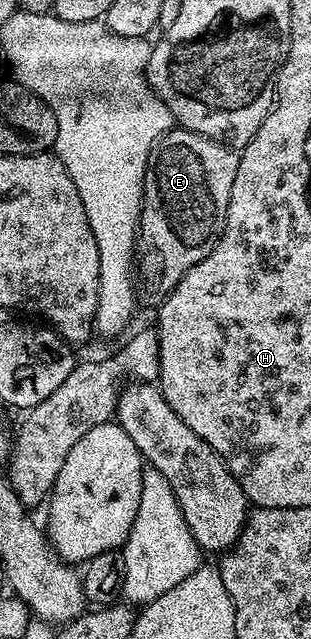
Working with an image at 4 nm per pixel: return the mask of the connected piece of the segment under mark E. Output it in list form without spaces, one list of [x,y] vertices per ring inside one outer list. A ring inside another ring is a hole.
[[[173,128],[164,135],[156,144],[156,149],[152,151],[152,157],[148,159],[148,171],[144,177],[144,207],[140,210],[140,232],[138,235],[138,278],[144,286],[152,294],[160,294],[166,296],[178,284],[178,280],[182,280],[182,276],[186,276],[186,272],[190,268],[194,268],[194,264],[198,264],[202,260],[206,260],[206,256],[210,256],[210,252],[218,244],[218,240],[224,231],[226,224],[226,212],[230,208],[230,192],[234,188],[234,176],[238,176],[238,164],[240,163],[239,153],[231,146],[225,146],[222,142],[215,142],[213,138],[207,138],[201,134],[195,134],[193,130],[183,128]]]

